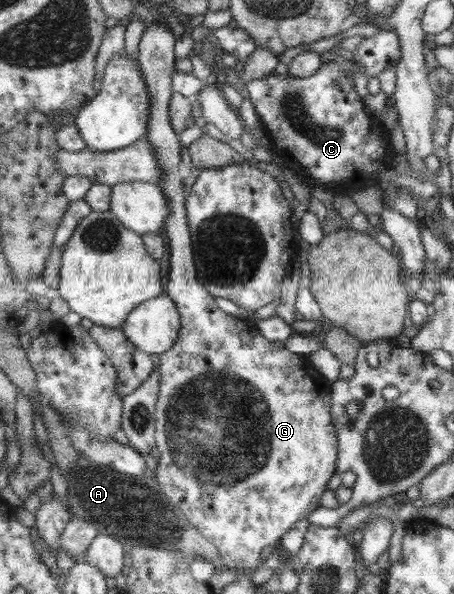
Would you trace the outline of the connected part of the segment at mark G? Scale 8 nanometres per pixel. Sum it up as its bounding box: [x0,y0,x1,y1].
[138,20,336,573]

